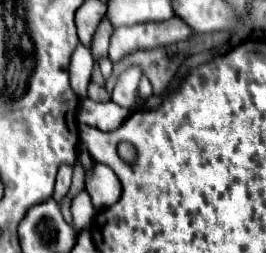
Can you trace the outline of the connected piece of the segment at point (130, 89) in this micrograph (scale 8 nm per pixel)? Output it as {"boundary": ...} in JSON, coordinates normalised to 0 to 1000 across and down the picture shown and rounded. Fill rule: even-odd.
{"boundary":[[[526,269],[474,277],[474,292],[451,300],[444,324],[436,324],[421,395],[429,395],[444,419],[481,427],[481,435],[519,435],[519,427],[534,427],[534,419],[526,419],[526,379],[519,379],[526,308],[534,308]]]}

